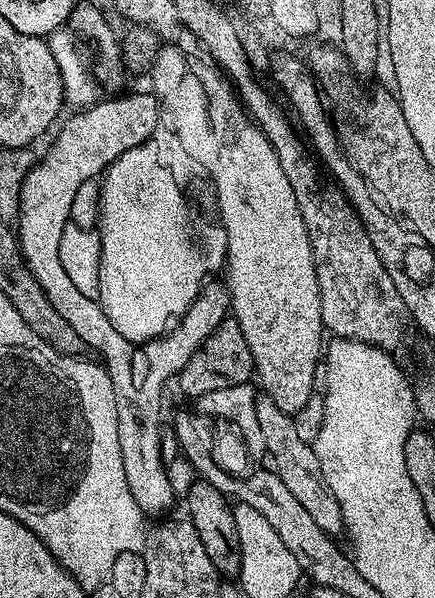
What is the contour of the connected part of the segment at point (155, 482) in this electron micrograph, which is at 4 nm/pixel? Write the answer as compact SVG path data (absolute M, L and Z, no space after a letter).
M207 283L192 306L182 315L181 322L165 336L149 340L141 346L126 343L124 334L116 334L112 322L104 314L97 299L90 304L58 304L56 310L68 321L68 326L80 334L87 349L99 352L101 363L112 378L116 394L116 414L120 430L120 450L124 458L124 478L128 478L128 490L138 499L142 508L158 512L169 504L175 495L167 465L162 460L161 448L164 433L162 420L162 391L166 383L173 381L184 370L188 358L196 354L199 346L214 333L220 322L231 315L230 294L225 283Z

